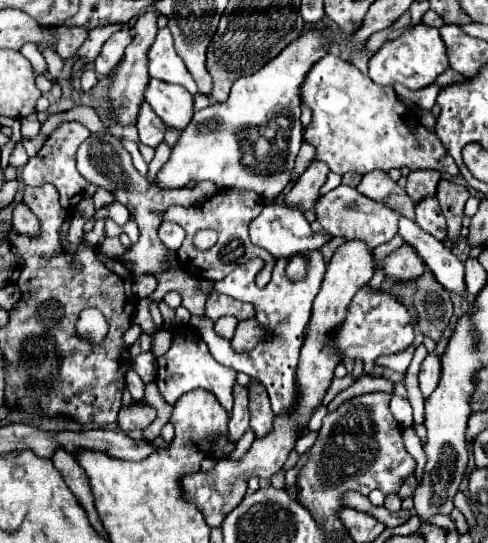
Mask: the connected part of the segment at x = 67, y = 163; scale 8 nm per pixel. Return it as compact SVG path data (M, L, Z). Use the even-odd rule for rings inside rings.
M67 121L67 123L61 123L45 141L45 145L41 147L41 151L31 157L27 161L27 165L23 167L21 171L21 179L25 185L45 185L45 183L51 183L55 185L55 189L59 191L59 203L61 207L65 209L73 209L81 199L85 197L93 197L95 193L95 187L91 187L77 171L75 167L75 151L77 147L89 137L89 129L83 127L81 123L77 121Z

